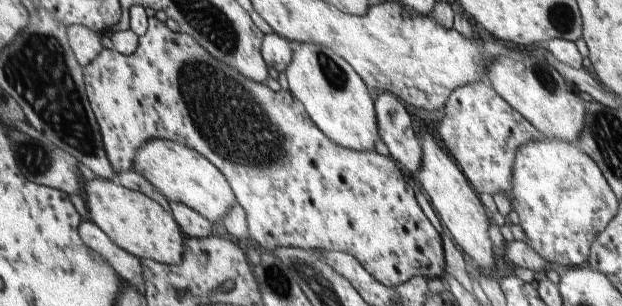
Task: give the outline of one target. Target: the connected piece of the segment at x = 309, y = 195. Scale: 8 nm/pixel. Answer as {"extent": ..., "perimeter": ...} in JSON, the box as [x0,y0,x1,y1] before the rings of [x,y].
{"extent":[85,17,445,288],"perimeter":[[[148,17],[148,31],[139,37],[136,51],[132,55],[125,56],[116,50],[104,49],[85,68],[85,87],[89,102],[92,104],[93,111],[96,113],[97,124],[101,130],[101,138],[104,140],[105,152],[113,170],[119,174],[134,167],[135,156],[138,151],[153,139],[170,140],[176,143],[187,145],[201,152],[206,159],[209,159],[229,181],[233,187],[234,197],[246,215],[246,227],[250,237],[268,252],[274,252],[276,247],[296,247],[298,249],[314,250],[317,252],[340,251],[352,255],[361,265],[374,277],[375,281],[385,284],[390,288],[394,285],[402,285],[408,279],[413,279],[420,275],[427,281],[440,278],[445,275],[445,249],[441,235],[430,223],[425,211],[420,209],[421,205],[414,199],[414,189],[408,185],[404,179],[404,173],[396,165],[392,157],[374,153],[374,151],[353,151],[330,140],[304,111],[305,107],[300,105],[300,101],[294,104],[293,95],[290,91],[280,90],[274,92],[268,85],[256,83],[244,75],[240,75],[236,69],[230,65],[222,63],[216,56],[213,56],[201,43],[198,43],[192,36],[184,32],[172,33],[164,22],[160,22],[154,17]]]}

